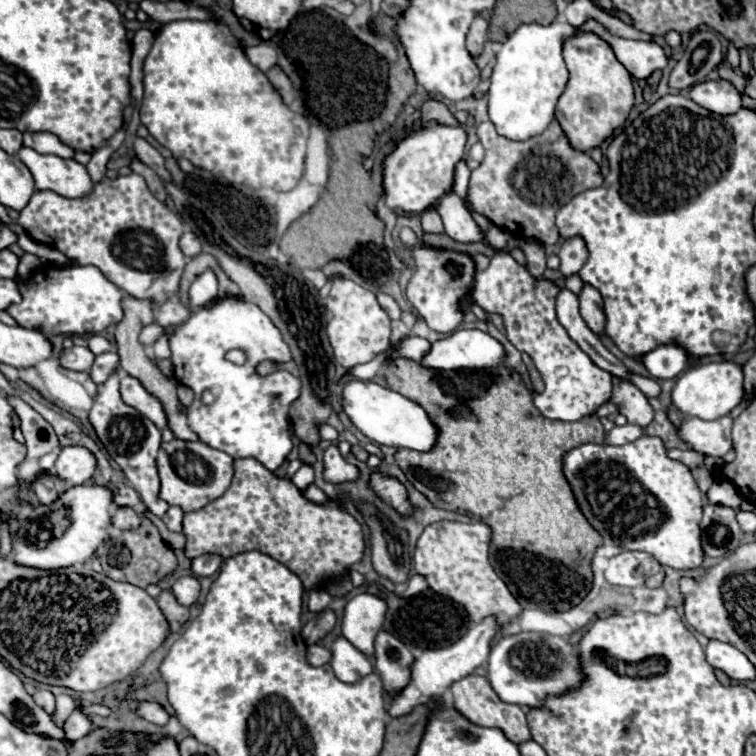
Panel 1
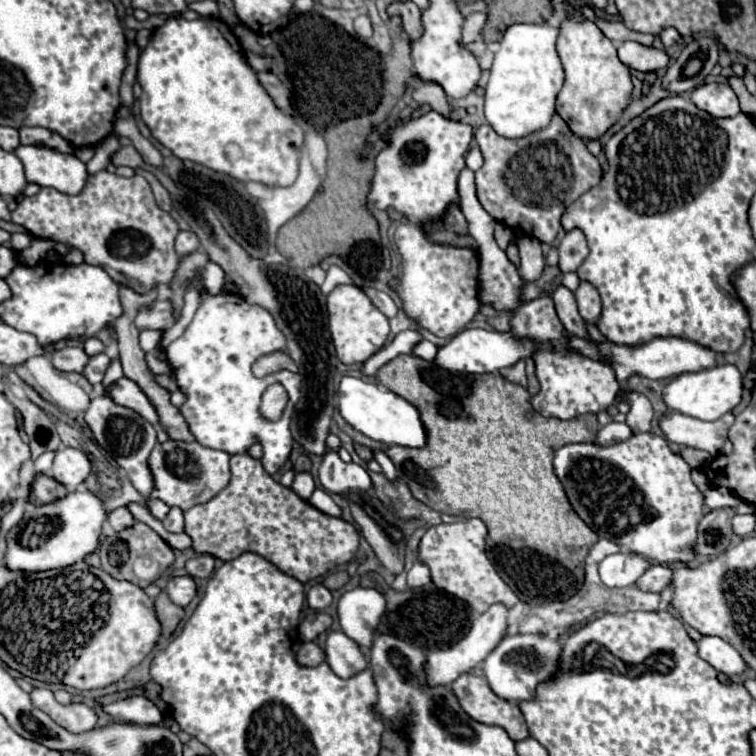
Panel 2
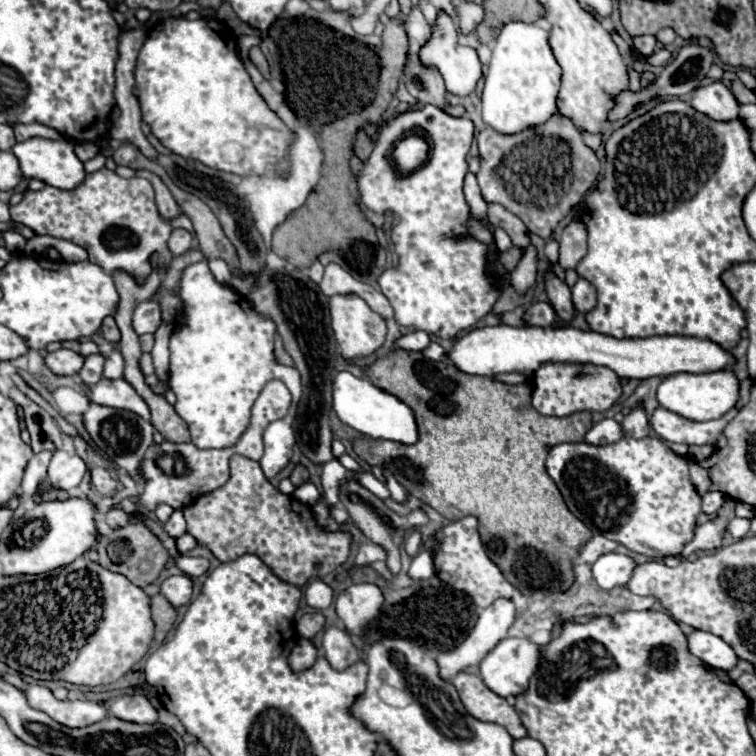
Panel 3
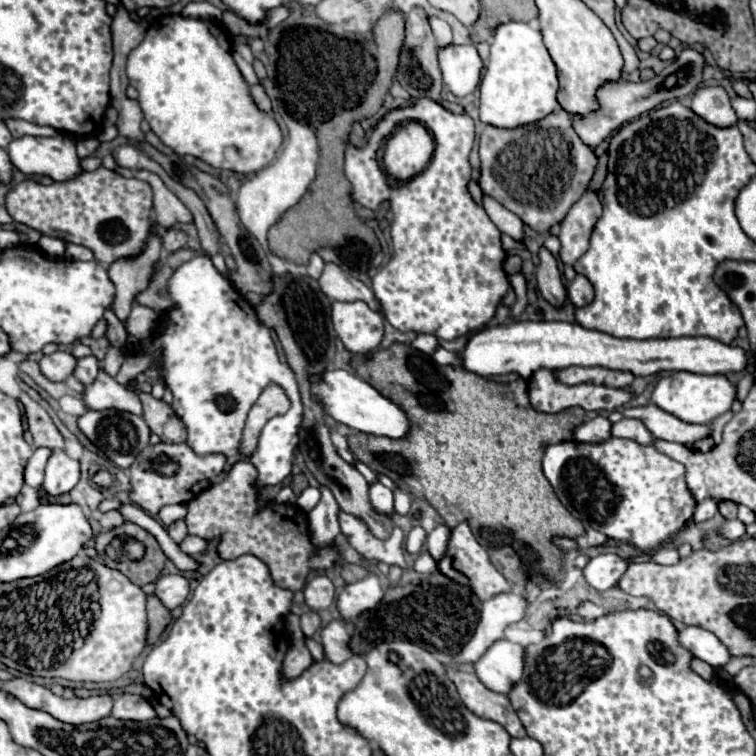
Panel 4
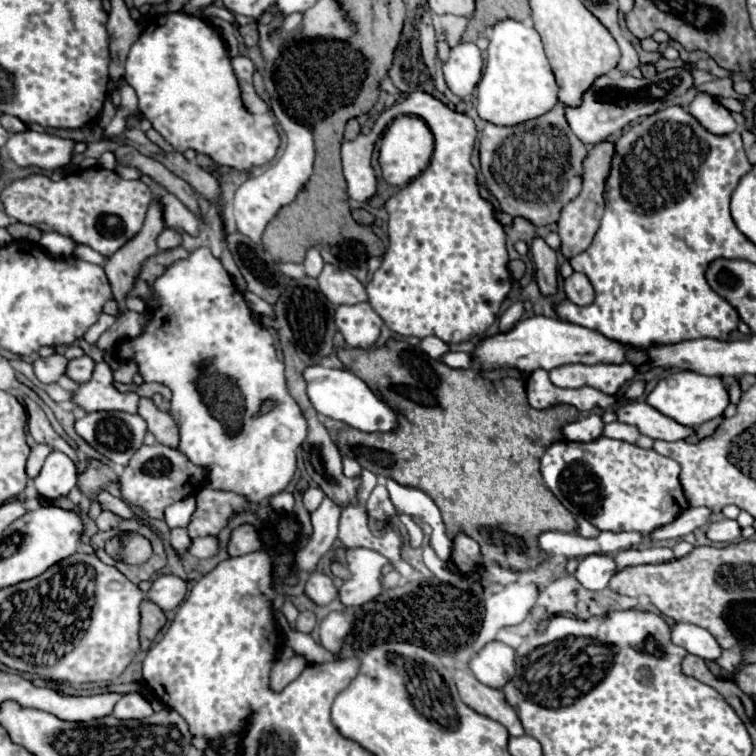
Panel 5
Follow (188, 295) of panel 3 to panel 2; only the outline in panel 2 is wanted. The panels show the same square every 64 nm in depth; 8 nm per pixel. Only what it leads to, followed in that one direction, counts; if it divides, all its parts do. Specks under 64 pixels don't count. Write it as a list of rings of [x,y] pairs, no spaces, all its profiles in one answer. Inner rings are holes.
[[[202,268],[196,270],[196,274],[190,280],[190,286],[200,290],[200,306],[194,314],[194,320],[184,330],[184,334],[180,338],[176,338],[174,342],[170,342],[170,346],[168,346],[168,362],[170,362],[172,374],[176,378],[176,384],[178,384],[180,392],[186,396],[184,404],[180,406],[180,412],[182,412],[184,420],[188,422],[190,432],[194,434],[196,442],[200,442],[202,446],[224,450],[228,454],[244,454],[258,440],[264,448],[264,456],[262,456],[264,470],[268,474],[276,474],[284,466],[284,462],[290,458],[290,452],[292,452],[292,442],[294,440],[292,440],[292,434],[290,434],[290,416],[292,416],[292,410],[294,410],[298,398],[300,398],[302,378],[300,378],[300,374],[294,374],[290,370],[278,370],[278,372],[266,374],[262,378],[252,374],[252,366],[260,356],[266,356],[274,350],[286,350],[284,336],[276,328],[272,314],[268,314],[260,306],[248,304],[240,294],[226,292],[226,290],[220,290],[218,294],[204,292],[202,272],[204,272]],[[274,382],[290,384],[290,400],[288,400],[288,406],[286,406],[282,418],[276,420],[276,422],[270,422],[270,420],[264,420],[260,416],[258,406],[260,406],[260,398],[262,398],[264,390],[268,388],[268,384],[274,384]]]

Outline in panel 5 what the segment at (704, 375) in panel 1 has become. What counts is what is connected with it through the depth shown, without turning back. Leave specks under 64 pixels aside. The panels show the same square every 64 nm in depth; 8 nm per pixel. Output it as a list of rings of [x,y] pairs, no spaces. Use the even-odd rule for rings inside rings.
[[[684,370],[684,372],[674,372],[674,374],[662,378],[656,384],[656,388],[648,394],[646,402],[682,426],[698,428],[700,424],[722,416],[730,398],[728,398],[728,390],[720,378],[710,378],[710,376],[702,376],[698,372]]]

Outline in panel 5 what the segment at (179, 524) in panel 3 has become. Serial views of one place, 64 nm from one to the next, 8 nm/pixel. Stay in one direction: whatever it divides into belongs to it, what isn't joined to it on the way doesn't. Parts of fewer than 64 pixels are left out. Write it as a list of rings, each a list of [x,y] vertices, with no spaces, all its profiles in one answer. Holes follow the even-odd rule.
[[[176,528],[176,530],[172,530],[170,542],[172,542],[172,546],[178,554],[184,554],[184,552],[188,552],[188,548],[192,544],[192,538],[188,536],[188,532],[184,528]]]

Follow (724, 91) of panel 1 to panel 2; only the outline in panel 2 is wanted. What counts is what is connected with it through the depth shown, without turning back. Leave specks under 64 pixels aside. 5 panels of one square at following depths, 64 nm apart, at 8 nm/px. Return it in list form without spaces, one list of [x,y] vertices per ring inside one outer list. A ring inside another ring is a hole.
[[[704,84],[692,90],[692,102],[714,118],[730,118],[740,112],[738,100],[730,84]]]

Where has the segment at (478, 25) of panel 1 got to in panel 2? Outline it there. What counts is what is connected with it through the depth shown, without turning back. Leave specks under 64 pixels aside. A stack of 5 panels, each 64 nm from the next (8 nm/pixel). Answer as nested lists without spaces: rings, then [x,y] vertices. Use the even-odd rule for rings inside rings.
[[[470,12],[466,18],[464,18],[464,26],[462,26],[462,40],[468,44],[468,42],[474,42],[476,38],[480,38],[480,32],[486,24],[486,14],[484,12]]]

